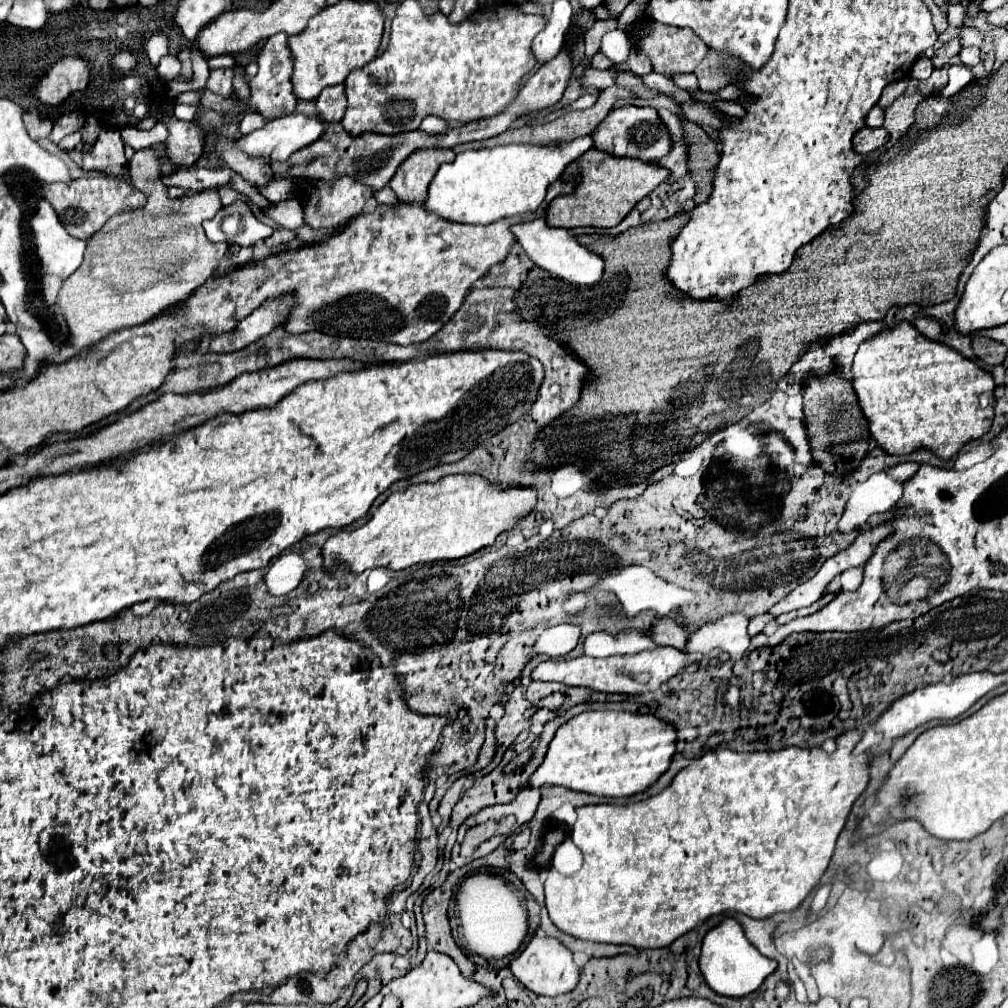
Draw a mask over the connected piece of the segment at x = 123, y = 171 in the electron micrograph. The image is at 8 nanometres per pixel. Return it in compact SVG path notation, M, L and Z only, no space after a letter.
M103 128L94 144L93 148L83 155L83 170L101 170L113 176L125 176L131 178L129 174L129 160L123 154L123 140L121 140L120 130L118 128Z

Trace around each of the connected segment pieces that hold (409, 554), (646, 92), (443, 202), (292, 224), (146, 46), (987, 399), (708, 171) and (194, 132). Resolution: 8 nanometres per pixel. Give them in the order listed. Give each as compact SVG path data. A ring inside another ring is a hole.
M451 474L441 478L435 484L415 484L403 492L393 492L373 514L373 518L351 532L339 532L327 540L323 546L325 564L333 570L333 560L341 558L349 564L349 570L361 574L371 568L391 568L403 570L413 564L421 562L435 562L435 560L459 560L465 556L475 554L477 550L491 546L495 538L503 530L511 530L517 520L527 516L537 504L537 490L535 488L509 488L501 490L495 484L489 484L485 478L477 474Z
M623 72L623 74L619 74L615 84L617 84L617 86L625 86L625 88L633 90L639 98L655 98L655 96L659 96L659 94L661 94L661 92L657 92L657 90L647 88L647 86L643 84L641 76L635 76L635 74L631 74L631 72Z
M581 136L571 142L555 142L555 144L507 144L495 148L481 148L481 150L467 150L457 154L455 162L443 164L435 174L433 182L429 184L429 198L425 202L425 210L437 212L439 216L453 220L453 222L469 222L469 224L489 224L503 216L511 214L525 214L525 212L539 212L549 184L553 184L565 168L585 154L591 148L591 136Z
M295 198L277 202L277 204L269 204L261 210L263 214L273 218L277 224L281 224L287 230L297 230L299 226L303 226L303 208L301 208L301 202Z
M163 30L151 34L151 38L147 38L143 42L143 50L149 56L149 60L151 60L153 66L157 66L159 60L161 60L161 56L167 54L167 48L169 48L169 38L167 38L167 34Z
M909 322L863 342L853 360L853 374L853 388L869 420L869 432L887 454L901 456L925 448L951 460L963 444L991 430L993 376L953 348L927 340Z
M681 118L683 122L683 136L687 140L687 154L689 154L689 174L695 178L695 204L701 204L711 194L711 182L713 182L713 166L717 162L717 148L709 146L709 134L689 122L687 118Z
M171 118L167 122L169 136L165 140L165 156L169 162L189 168L195 166L195 162L205 152L205 140L203 132L195 122L179 122L177 118Z

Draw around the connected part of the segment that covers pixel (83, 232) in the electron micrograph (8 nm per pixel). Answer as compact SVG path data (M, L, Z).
M81 178L67 184L43 184L41 196L53 206L61 224L69 234L81 240L89 240L113 214L121 210L133 210L145 206L145 194L139 192L129 180L119 178Z

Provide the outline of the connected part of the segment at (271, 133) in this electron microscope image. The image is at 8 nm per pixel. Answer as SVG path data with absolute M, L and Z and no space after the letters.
M293 112L293 114L281 116L279 120L271 120L267 126L243 136L237 144L243 152L247 152L251 156L261 156L267 162L283 162L293 152L297 152L297 150L313 144L317 138L321 138L325 130L327 130L327 124L319 116L307 116L301 112Z

